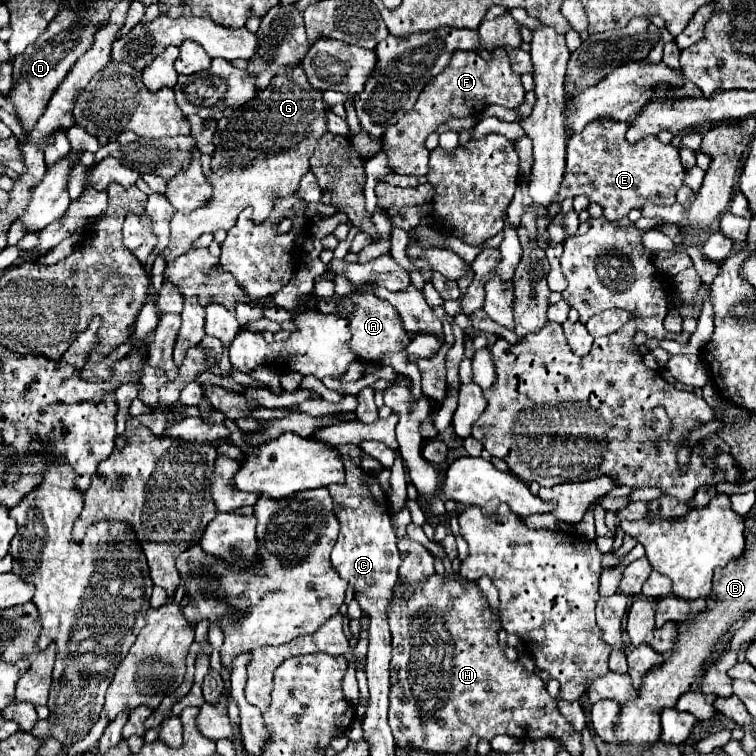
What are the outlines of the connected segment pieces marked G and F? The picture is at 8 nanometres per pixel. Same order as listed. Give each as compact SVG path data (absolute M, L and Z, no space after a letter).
M302 68L286 74L274 80L274 88L258 92L254 100L234 110L232 116L218 120L212 140L212 176L206 178L212 186L212 198L190 214L174 212L170 218L170 244L162 252L152 252L154 258L170 262L188 252L204 232L230 230L238 214L248 206L254 208L254 222L260 224L272 212L276 198L290 196L298 190L300 178L310 170L308 158L318 138L326 132L328 106L322 100L322 92L308 84Z
M504 48L494 50L494 58L490 62L482 60L476 52L458 50L452 56L446 72L438 74L426 88L422 90L418 102L406 116L394 126L386 128L384 140L388 146L388 162L396 174L412 174L426 176L428 174L428 156L424 142L426 136L432 134L446 118L464 118L482 112L491 104L500 104L504 108L518 108L524 102L524 86L520 82L520 74L510 68L510 58Z

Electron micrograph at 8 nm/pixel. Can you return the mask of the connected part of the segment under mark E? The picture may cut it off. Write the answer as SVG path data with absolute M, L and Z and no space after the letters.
M594 120L584 132L578 132L578 136L568 140L566 172L556 200L582 194L590 202L600 204L608 220L628 216L632 208L642 208L648 198L662 200L662 204L676 202L676 192L684 184L686 174L678 148L662 144L656 136L630 144L624 138L629 126L629 121Z

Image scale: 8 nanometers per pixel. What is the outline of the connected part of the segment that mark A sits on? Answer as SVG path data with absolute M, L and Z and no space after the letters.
M372 292L356 294L352 298L352 302L356 304L356 308L352 310L352 318L350 318L350 330L352 330L350 346L354 348L358 358L362 362L388 364L398 374L410 376L412 378L412 392L414 392L414 396L422 396L424 392L420 388L420 370L414 364L410 364L410 360L408 360L408 356L404 352L404 348L412 340L412 336L408 336L406 330L402 328L402 324L398 320L398 312L390 306L390 302L376 298Z

